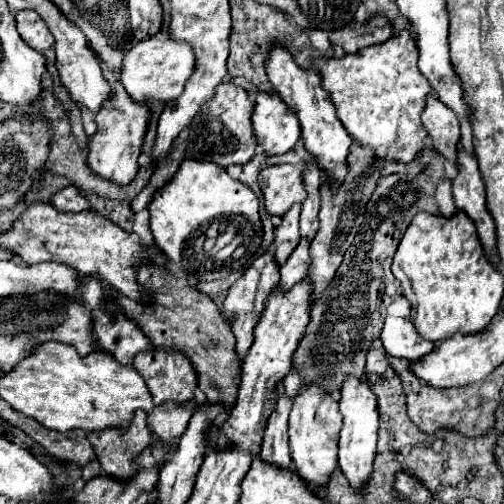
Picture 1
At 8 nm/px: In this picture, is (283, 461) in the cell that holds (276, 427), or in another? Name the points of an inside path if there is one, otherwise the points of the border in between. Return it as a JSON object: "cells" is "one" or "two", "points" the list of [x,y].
{"cells":"one","points":[[276,444]]}

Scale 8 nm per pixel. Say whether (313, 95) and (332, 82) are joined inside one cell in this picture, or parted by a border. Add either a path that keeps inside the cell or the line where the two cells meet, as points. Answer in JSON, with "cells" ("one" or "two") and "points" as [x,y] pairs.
{"cells":"two","points":[[317,69],[318,74],[321,74],[322,77],[323,89],[329,93],[336,107],[337,117],[354,140]]}

